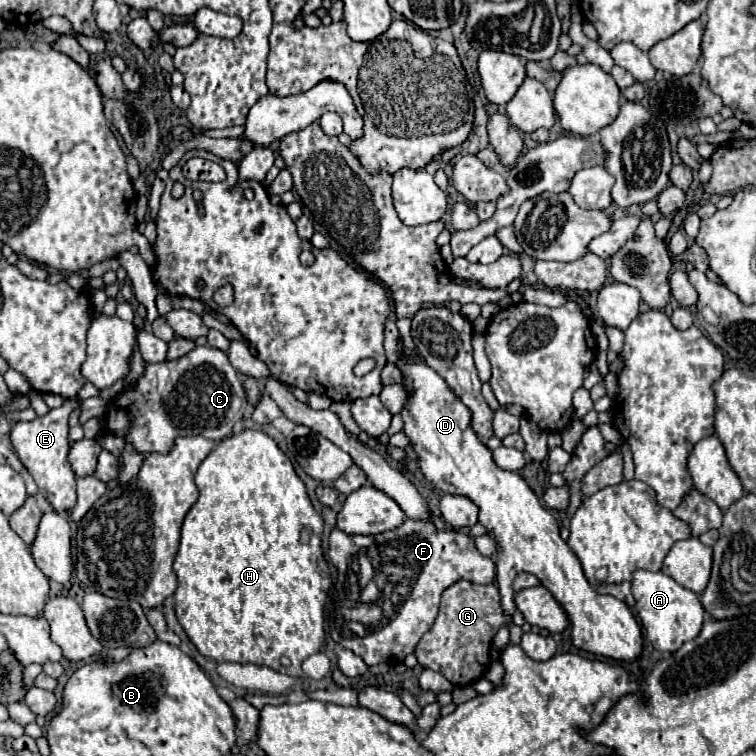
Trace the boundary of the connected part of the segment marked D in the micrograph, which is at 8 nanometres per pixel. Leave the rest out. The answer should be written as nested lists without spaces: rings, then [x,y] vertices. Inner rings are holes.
[[[399,340],[399,352],[401,356],[397,360],[397,368],[403,374],[403,388],[413,390],[413,396],[401,410],[405,424],[403,432],[419,456],[423,476],[435,488],[445,494],[467,496],[477,504],[479,522],[485,526],[489,536],[495,536],[499,546],[495,568],[503,608],[505,594],[509,594],[509,584],[513,584],[513,568],[517,572],[529,572],[537,576],[545,588],[549,588],[567,612],[575,646],[585,652],[633,662],[641,654],[643,636],[627,604],[615,596],[595,592],[583,574],[579,558],[561,538],[555,516],[539,504],[535,492],[519,474],[507,472],[493,462],[491,450],[471,428],[471,410],[419,356],[405,356],[403,340]]]

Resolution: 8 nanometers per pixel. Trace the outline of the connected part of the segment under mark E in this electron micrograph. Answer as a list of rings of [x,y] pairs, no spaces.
[[[67,398],[63,406],[51,410],[47,416],[35,418],[31,422],[17,422],[11,428],[11,442],[13,448],[23,462],[23,466],[29,470],[29,474],[35,478],[39,486],[39,494],[57,510],[57,512],[67,512],[75,506],[77,494],[75,494],[75,472],[71,470],[71,464],[67,460],[69,452],[69,414],[81,406],[79,398]]]

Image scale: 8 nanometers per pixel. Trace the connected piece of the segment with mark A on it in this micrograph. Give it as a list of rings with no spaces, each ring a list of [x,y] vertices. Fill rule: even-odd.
[[[635,570],[631,586],[635,596],[635,610],[639,618],[643,618],[645,634],[655,650],[675,652],[681,648],[683,642],[693,640],[701,632],[705,610],[695,592],[679,586],[673,578],[665,576],[663,572],[649,572],[649,570]]]

